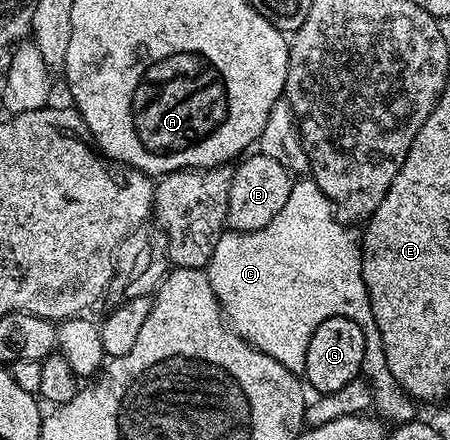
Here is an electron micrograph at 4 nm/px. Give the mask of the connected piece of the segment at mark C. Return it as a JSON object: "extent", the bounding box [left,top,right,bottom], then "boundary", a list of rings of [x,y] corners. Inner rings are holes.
{"extent":[215,179,418,424],"boundary":[[[299,179],[291,186],[291,194],[289,199],[285,199],[285,207],[281,207],[281,211],[277,211],[277,215],[273,218],[273,223],[269,223],[265,227],[261,227],[252,233],[237,233],[234,231],[224,232],[223,236],[219,238],[219,247],[217,250],[217,265],[219,261],[219,281],[217,277],[217,288],[215,294],[219,300],[219,308],[222,316],[225,318],[228,325],[235,330],[239,336],[244,337],[246,341],[255,349],[261,350],[265,355],[269,355],[273,359],[277,359],[281,363],[281,367],[285,367],[293,374],[299,375],[303,373],[305,367],[305,355],[309,347],[309,339],[313,335],[313,331],[321,323],[325,323],[325,319],[330,317],[344,317],[345,319],[353,319],[361,327],[361,331],[367,340],[365,343],[365,356],[362,359],[362,367],[360,372],[367,380],[368,385],[373,393],[374,410],[381,413],[379,414],[384,420],[396,424],[403,424],[405,422],[413,421],[418,418],[417,413],[418,404],[414,398],[408,396],[393,379],[392,372],[387,369],[387,360],[385,359],[385,347],[381,343],[381,331],[377,327],[377,319],[373,317],[373,307],[369,303],[369,291],[365,287],[365,279],[363,278],[363,254],[361,252],[360,242],[350,233],[348,226],[340,221],[335,216],[335,209],[331,206],[331,201],[321,191],[321,187],[317,187],[314,179]]]}

